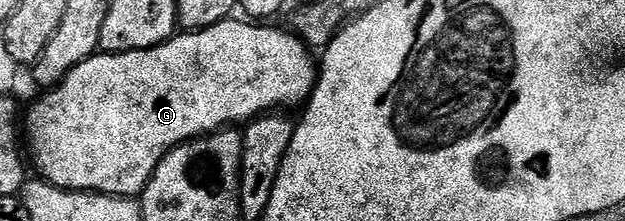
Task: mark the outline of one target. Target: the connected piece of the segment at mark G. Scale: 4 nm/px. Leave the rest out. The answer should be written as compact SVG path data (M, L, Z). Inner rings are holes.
M231 17L229 19L222 19L216 25L211 27L205 27L202 31L192 31L189 33L175 34L174 38L168 40L167 43L161 43L159 47L149 47L143 51L119 51L117 53L95 53L90 59L86 59L80 65L76 65L76 69L72 69L72 73L68 73L68 77L64 77L64 81L58 84L57 87L47 90L43 99L38 99L34 103L34 108L30 112L25 112L24 115L24 139L30 142L30 151L34 154L34 163L38 166L38 171L43 180L47 183L51 183L54 187L62 187L65 191L93 191L95 193L101 193L104 195L117 195L119 197L138 197L141 196L142 190L148 185L148 181L152 177L154 170L160 165L160 161L165 155L174 147L179 147L181 143L186 143L190 139L198 139L201 135L209 135L211 131L220 131L229 128L231 125L245 125L250 122L251 119L258 118L259 115L267 113L277 112L279 109L290 109L286 107L298 107L301 108L303 104L309 100L310 95L314 91L314 85L318 81L319 68L316 66L315 56L312 54L311 48L299 39L292 30L285 29L281 31L278 27L270 27L274 25L259 25L254 21L245 21L241 23L237 17Z

